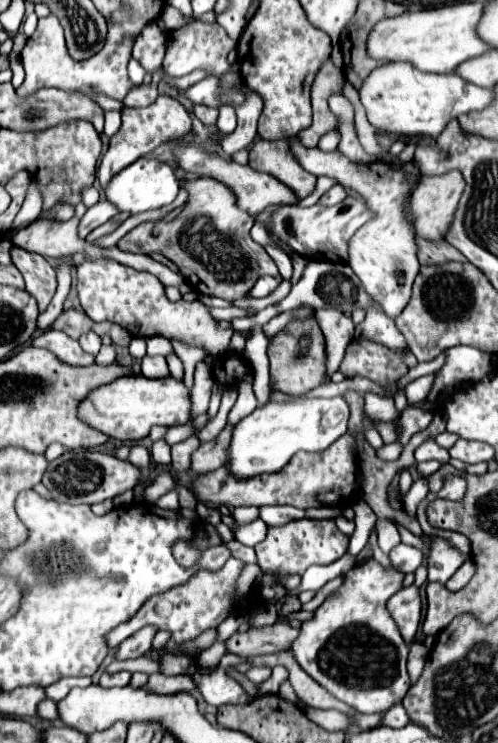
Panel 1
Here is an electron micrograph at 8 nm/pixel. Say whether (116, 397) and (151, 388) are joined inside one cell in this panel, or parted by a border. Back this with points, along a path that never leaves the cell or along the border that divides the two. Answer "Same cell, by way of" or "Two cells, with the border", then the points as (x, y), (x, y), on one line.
Same cell, by way of (133, 394)

